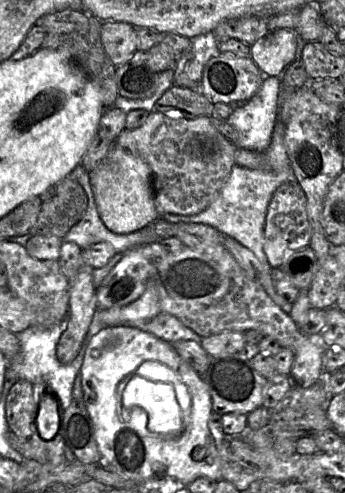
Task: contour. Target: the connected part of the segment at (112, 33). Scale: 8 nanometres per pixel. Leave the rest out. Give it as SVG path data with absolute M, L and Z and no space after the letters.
M103 22L101 41L108 58L116 67L128 62L138 51L136 27L127 22Z

